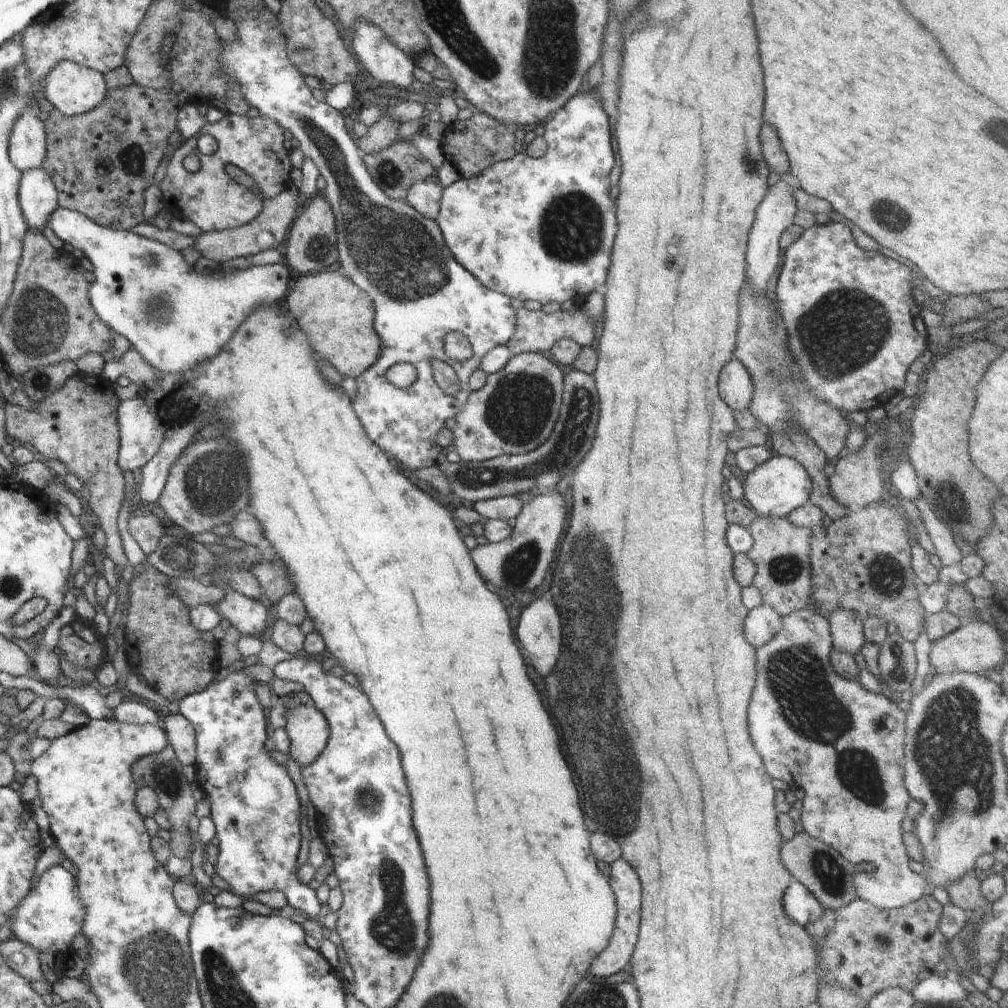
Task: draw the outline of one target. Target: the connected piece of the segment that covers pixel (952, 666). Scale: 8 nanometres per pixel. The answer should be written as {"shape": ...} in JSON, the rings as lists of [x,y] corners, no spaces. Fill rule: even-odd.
{"shape":[[[982,620],[967,622],[942,638],[931,641],[929,661],[931,668],[937,673],[990,673],[997,664],[1006,661],[1006,647],[1003,633],[995,625],[989,625]]]}

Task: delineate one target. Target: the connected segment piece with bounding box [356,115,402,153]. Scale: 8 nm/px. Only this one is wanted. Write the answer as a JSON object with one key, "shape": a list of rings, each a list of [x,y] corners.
{"shape":[[[382,115],[370,128],[366,137],[358,138],[356,144],[361,153],[385,149],[399,138],[398,129],[402,122],[390,115]]]}

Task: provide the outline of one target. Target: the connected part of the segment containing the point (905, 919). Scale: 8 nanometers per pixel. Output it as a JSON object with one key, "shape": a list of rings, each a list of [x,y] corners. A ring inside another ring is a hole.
{"shape":[[[926,890],[922,897],[910,904],[895,909],[879,909],[871,902],[864,902],[864,900],[854,900],[852,904],[847,904],[845,907],[839,908],[835,911],[835,927],[823,940],[823,946],[818,949],[818,956],[820,956],[820,970],[822,970],[822,977],[824,977],[829,983],[832,981],[838,981],[842,986],[853,990],[866,1004],[880,991],[886,990],[890,987],[898,987],[905,991],[911,991],[922,979],[940,973],[941,965],[943,964],[943,958],[945,955],[945,949],[947,948],[948,939],[939,930],[939,918],[942,914],[943,906],[936,902],[936,899],[931,895],[930,890]]]}

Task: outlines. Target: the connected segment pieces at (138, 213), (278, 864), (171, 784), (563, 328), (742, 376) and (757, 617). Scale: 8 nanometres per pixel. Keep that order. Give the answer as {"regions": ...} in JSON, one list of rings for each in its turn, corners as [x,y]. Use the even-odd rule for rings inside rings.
{"regions":[[[[130,83],[123,87],[116,87],[115,89],[108,89],[105,100],[97,106],[96,109],[79,115],[65,115],[58,109],[53,109],[48,113],[48,119],[45,120],[45,133],[48,139],[48,152],[45,156],[45,162],[41,166],[53,179],[54,186],[57,187],[57,202],[62,209],[70,209],[85,214],[99,225],[110,227],[113,229],[122,229],[125,231],[132,231],[133,226],[142,223],[142,210],[144,210],[144,190],[154,183],[154,172],[161,163],[162,158],[167,153],[166,148],[169,145],[168,137],[170,133],[177,127],[177,116],[179,108],[182,107],[178,93],[173,90],[168,91],[165,88],[150,88],[147,86],[140,86],[136,83]]],[[[236,671],[222,680],[212,681],[203,691],[186,695],[179,700],[179,713],[185,716],[196,731],[195,780],[210,804],[209,817],[215,824],[220,843],[215,873],[226,880],[235,895],[248,899],[252,893],[280,891],[287,904],[316,918],[320,901],[315,890],[298,878],[298,852],[300,850],[300,801],[296,785],[286,771],[285,764],[274,761],[264,749],[269,733],[266,716],[254,694],[254,683],[244,673]]],[[[168,743],[166,748],[160,752],[146,755],[134,764],[132,770],[133,778],[138,786],[150,787],[158,797],[159,806],[164,809],[168,815],[171,825],[170,830],[171,840],[173,840],[173,855],[177,857],[188,857],[190,859],[190,852],[192,852],[192,835],[188,828],[187,822],[190,816],[194,814],[196,800],[192,795],[192,788],[186,779],[186,774],[182,769],[183,765],[177,759],[174,749]]],[[[578,305],[574,313],[564,309],[546,313],[542,309],[529,310],[522,307],[515,311],[515,315],[517,321],[513,337],[505,344],[510,349],[512,356],[529,352],[549,355],[552,345],[560,339],[574,339],[579,346],[593,346],[599,333],[591,318],[585,317],[583,308],[580,305]]],[[[732,358],[720,372],[720,398],[734,411],[746,410],[753,402],[754,381],[749,370]]],[[[761,604],[748,611],[744,621],[744,636],[757,649],[779,631],[782,621],[783,618],[772,607]]]]}

